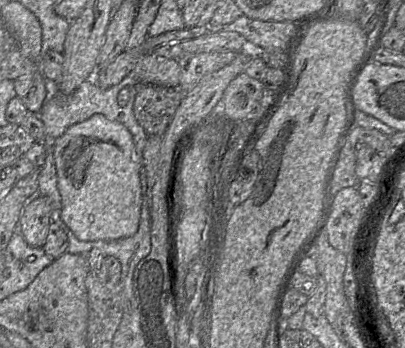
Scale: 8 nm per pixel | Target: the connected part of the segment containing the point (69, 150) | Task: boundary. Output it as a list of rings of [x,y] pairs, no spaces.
[[[27,112],[19,125],[38,143],[45,144],[52,151],[57,187],[61,196],[60,218],[78,240],[111,241],[131,237],[138,231],[142,207],[139,163],[133,137],[123,124],[108,120],[103,115],[93,115],[88,120],[70,127],[54,140],[47,138],[44,123],[38,113]]]

